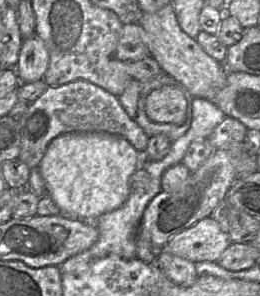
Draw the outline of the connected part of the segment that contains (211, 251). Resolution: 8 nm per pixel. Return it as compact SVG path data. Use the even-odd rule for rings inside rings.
M209 216L173 235L162 249L157 250L157 255L160 250L165 250L193 263L201 261L217 262L230 244L228 235L222 230L218 222Z

